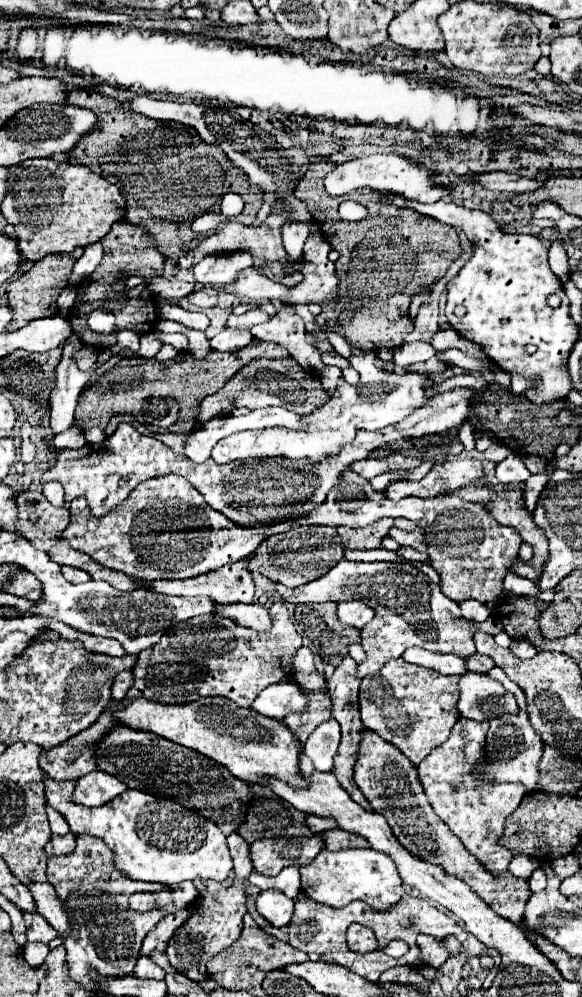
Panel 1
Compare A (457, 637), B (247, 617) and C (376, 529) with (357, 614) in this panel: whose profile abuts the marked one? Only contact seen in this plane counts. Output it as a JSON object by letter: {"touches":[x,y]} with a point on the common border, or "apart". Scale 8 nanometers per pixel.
{"A":{"touches":[361,601]},"B":"apart","C":"apart"}

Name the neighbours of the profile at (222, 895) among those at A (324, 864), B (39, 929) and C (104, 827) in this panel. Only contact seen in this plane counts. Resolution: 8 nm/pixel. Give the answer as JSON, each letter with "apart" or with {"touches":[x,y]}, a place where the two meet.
{"A":"apart","B":"apart","C":{"touches":[229,853]}}

